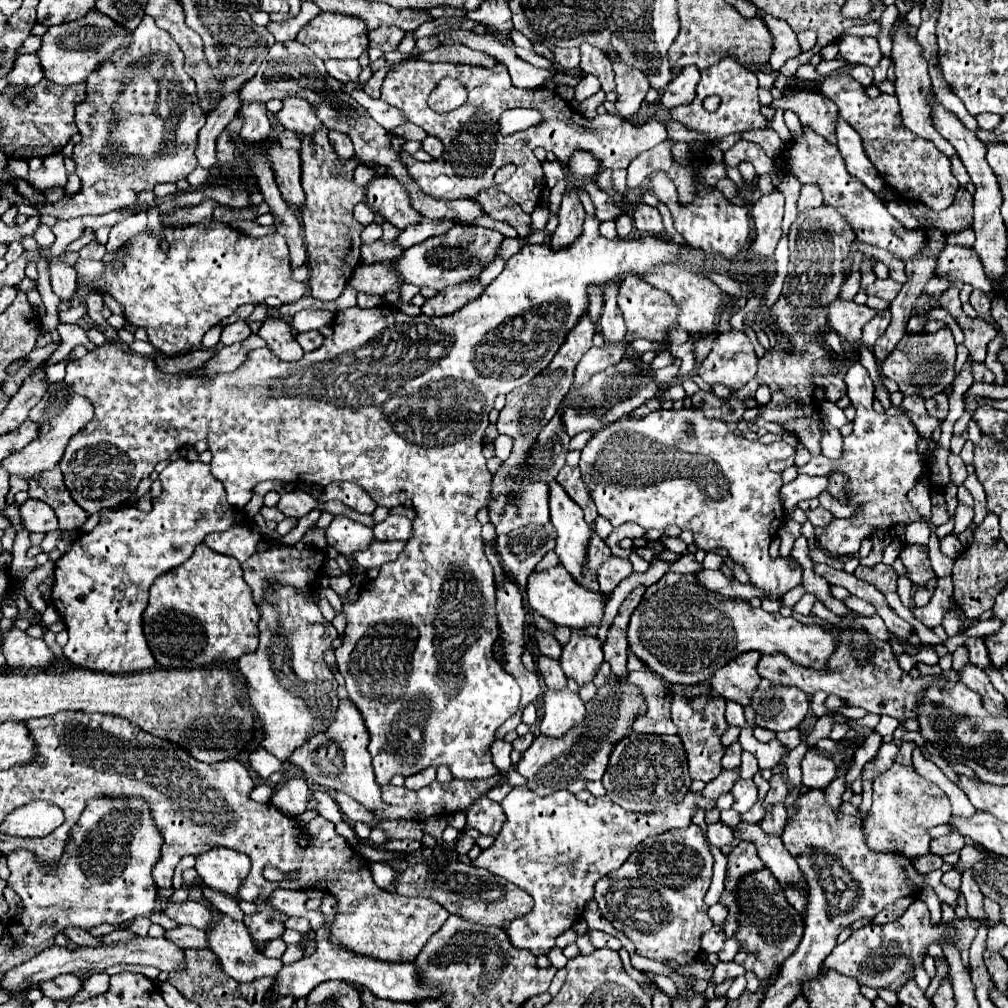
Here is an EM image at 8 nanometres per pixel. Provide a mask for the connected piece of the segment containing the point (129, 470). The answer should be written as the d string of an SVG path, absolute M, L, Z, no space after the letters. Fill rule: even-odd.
M585 190L581 192L581 204L587 212L587 218L583 224L583 236L577 238L575 244L571 244L565 250L559 250L559 252L553 252L547 244L525 244L517 254L513 254L507 260L505 270L485 288L483 296L465 304L461 310L457 310L449 316L425 316L425 314L407 316L407 314L403 314L395 308L389 308L389 306L377 306L371 310L363 310L359 306L345 308L345 310L339 310L335 314L333 334L329 338L325 338L323 346L313 350L313 352L307 352L301 360L283 362L277 356L273 356L267 348L259 348L259 350L249 352L249 356L247 356L245 364L241 364L241 368L237 368L229 374L215 374L211 378L163 374L161 370L157 370L155 362L149 356L139 356L139 354L123 350L119 344L111 344L111 342L105 342L103 346L97 346L93 352L87 352L83 358L79 358L79 364L77 362L69 364L65 384L75 386L77 394L87 396L93 402L95 418L87 424L85 430L81 430L77 436L71 438L63 458L59 462L59 468L65 476L65 486L69 488L73 500L87 514L95 514L99 510L107 510L107 508L115 508L115 506L123 504L137 490L137 484L141 482L141 478L145 478L153 472L157 462L167 460L175 450L187 446L187 444L195 444L197 440L203 440L203 438L209 442L209 452L213 454L211 474L219 482L223 482L225 492L227 492L227 502L233 508L237 506L239 510L243 510L243 506L253 496L253 488L263 480L285 480L285 482L295 484L295 486L301 486L301 484L327 486L331 482L355 482L355 484L363 486L379 506L392 508L402 505L404 501L409 499L413 502L413 508L417 512L417 516L413 520L413 528L411 528L409 518L395 516L395 514L391 514L387 520L379 522L373 528L377 540L403 540L403 542L409 540L409 542L405 544L405 548L397 560L381 566L379 576L365 584L365 588L359 592L357 600L349 602L346 598L346 593L350 589L350 582L346 581L345 574L329 578L329 586L340 596L341 602L343 602L343 612L347 618L343 644L335 650L335 658L337 658L339 672L345 678L345 688L349 692L349 698L361 710L365 726L369 730L369 736L371 736L369 752L373 756L373 770L375 770L375 780L379 786L389 784L389 780L397 774L407 778L407 776L417 774L429 766L449 766L453 772L453 778L465 778L465 780L479 780L479 778L495 776L499 770L493 766L491 752L489 752L489 748L495 740L495 730L511 714L515 714L519 708L519 698L521 698L519 686L511 674L503 672L501 664L493 656L493 642L497 640L495 578L493 578L493 568L483 554L481 524L475 518L477 510L485 508L489 502L491 472L485 466L487 460L483 458L481 448L483 448L483 432L489 424L489 412L493 410L495 398L499 394L509 394L511 390L515 390L521 384L527 384L529 380L533 380L533 376L537 376L541 370L545 370L549 366L549 362L553 360L553 356L557 354L561 344L565 342L567 332L579 322L579 318L589 308L589 296L587 296L589 284L601 284L603 286L605 282L621 278L623 274L629 274L629 272L643 274L643 272L649 272L649 270L653 270L661 264L669 264L669 262L677 264L681 268L689 268L689 270L695 270L695 268L727 270L733 266L733 262L723 258L723 256L707 254L699 248L689 246L689 244L679 246L671 240L661 240L657 236L645 236L645 238L637 238L637 240L623 240L623 238L607 240L599 234L599 220L593 216L593 202L589 200L589 194ZM481 370L513 370L513 372L517 372L517 378L495 378L495 376L485 374Z

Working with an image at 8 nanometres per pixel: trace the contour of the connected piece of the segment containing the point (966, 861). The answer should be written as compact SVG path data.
M965 845L959 852L960 854L960 862L959 864L955 864L954 868L959 872L963 872L965 869L972 867L975 862L979 860L984 860L990 857L995 856L995 854L991 851L988 852L980 852L972 846Z

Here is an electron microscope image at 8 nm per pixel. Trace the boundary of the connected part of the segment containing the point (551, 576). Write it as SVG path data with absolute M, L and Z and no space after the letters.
M553 566L545 570L533 570L527 580L527 602L529 608L535 610L539 616L551 620L557 626L569 626L569 628L587 628L591 624L601 624L603 618L603 602L601 592L589 592L581 588L571 574L563 566Z

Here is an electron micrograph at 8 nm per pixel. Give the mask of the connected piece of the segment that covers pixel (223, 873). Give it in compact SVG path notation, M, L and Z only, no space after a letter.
M211 848L197 856L195 870L199 878L213 890L235 896L241 880L249 874L249 858L229 848Z

